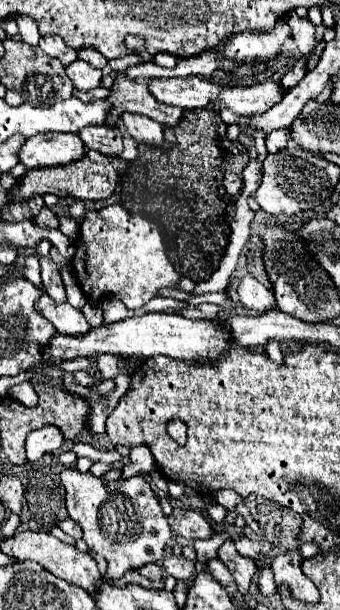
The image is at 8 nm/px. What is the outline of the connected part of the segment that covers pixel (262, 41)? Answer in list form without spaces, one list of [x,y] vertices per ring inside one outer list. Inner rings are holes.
[[[279,21],[273,31],[253,35],[253,33],[241,33],[231,39],[227,39],[223,45],[217,47],[217,53],[229,59],[273,59],[281,51],[281,45],[291,37],[291,29],[287,21]]]

